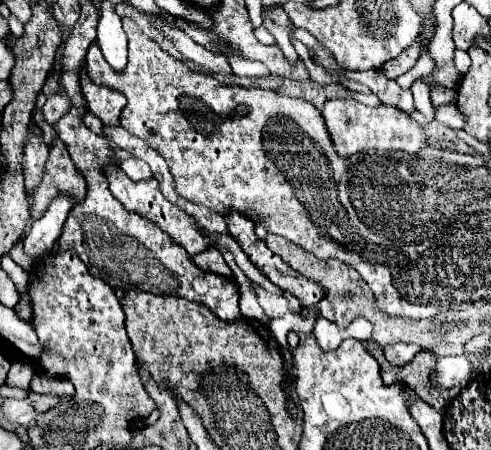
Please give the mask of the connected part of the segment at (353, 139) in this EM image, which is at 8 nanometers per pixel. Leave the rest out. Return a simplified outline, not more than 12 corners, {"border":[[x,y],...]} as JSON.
{"border":[[333,99],[323,117],[341,157],[361,149],[419,153],[405,113]]}

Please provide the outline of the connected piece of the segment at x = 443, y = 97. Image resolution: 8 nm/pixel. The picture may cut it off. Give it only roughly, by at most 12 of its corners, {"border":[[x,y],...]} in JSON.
{"border":[[455,89],[431,91],[433,105],[455,103]]}

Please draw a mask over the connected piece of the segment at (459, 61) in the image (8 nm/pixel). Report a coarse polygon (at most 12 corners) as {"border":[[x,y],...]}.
{"border":[[457,49],[454,63],[464,75],[471,66],[471,59],[466,51]]}

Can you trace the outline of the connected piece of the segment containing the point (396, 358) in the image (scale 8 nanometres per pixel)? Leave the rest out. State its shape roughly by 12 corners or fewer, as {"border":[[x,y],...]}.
{"border":[[413,343],[385,347],[391,365],[407,365],[421,351]]}

